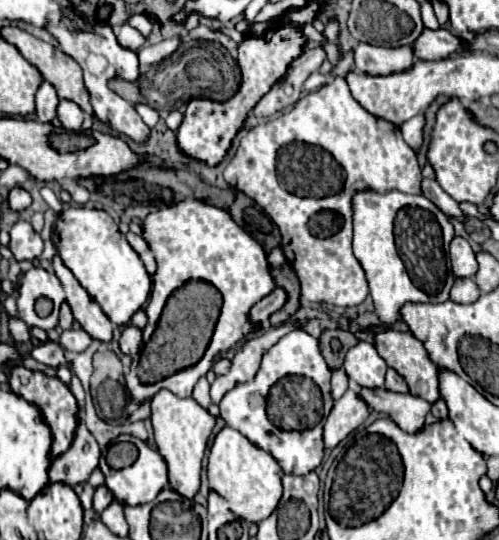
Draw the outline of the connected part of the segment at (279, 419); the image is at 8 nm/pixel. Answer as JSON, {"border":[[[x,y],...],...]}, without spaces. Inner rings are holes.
{"border":[[[295,328],[265,352],[261,368],[251,382],[239,384],[223,396],[219,402],[221,418],[257,448],[269,452],[285,474],[309,474],[321,464],[325,452],[323,425],[334,404],[329,378],[331,368],[319,350],[319,340],[303,328]],[[275,390],[279,390],[279,406],[271,400]]]}

